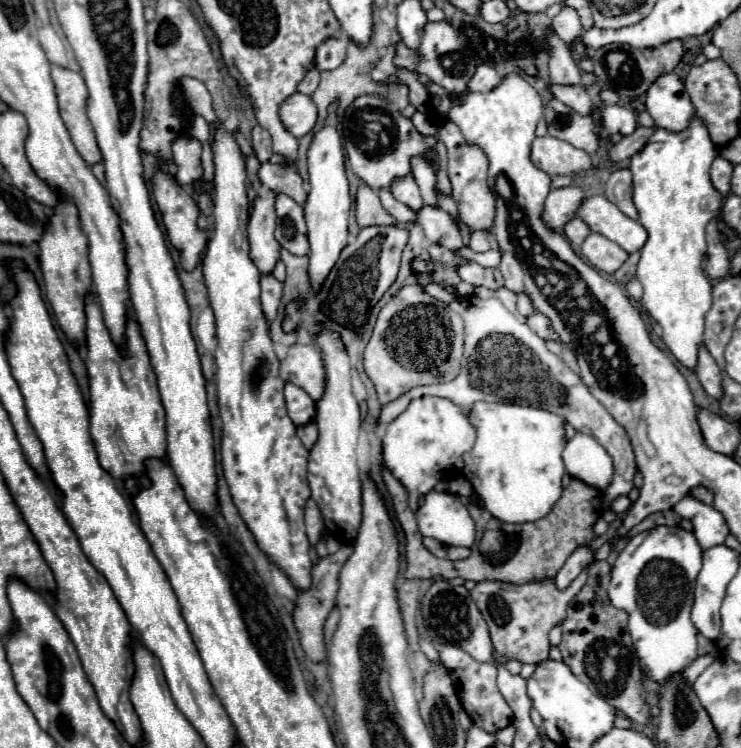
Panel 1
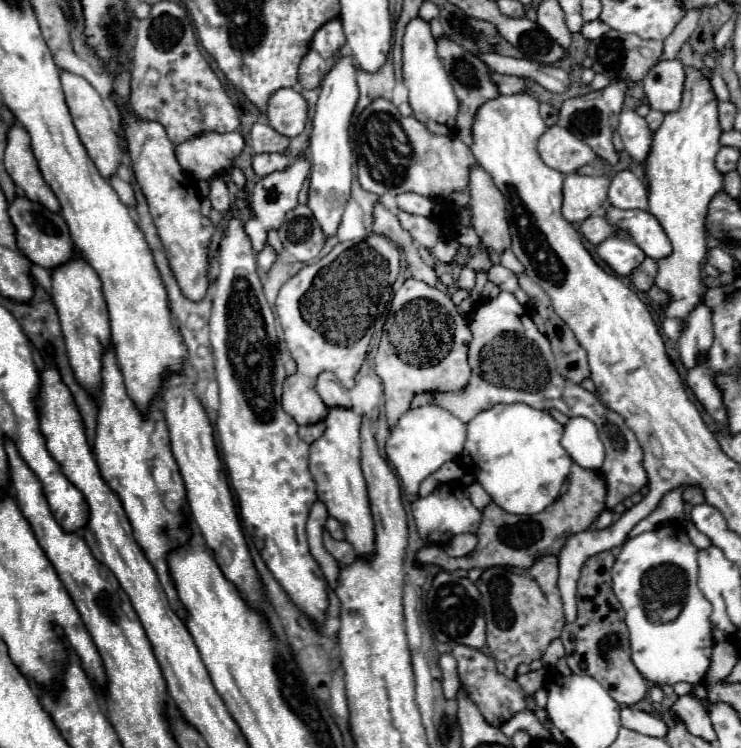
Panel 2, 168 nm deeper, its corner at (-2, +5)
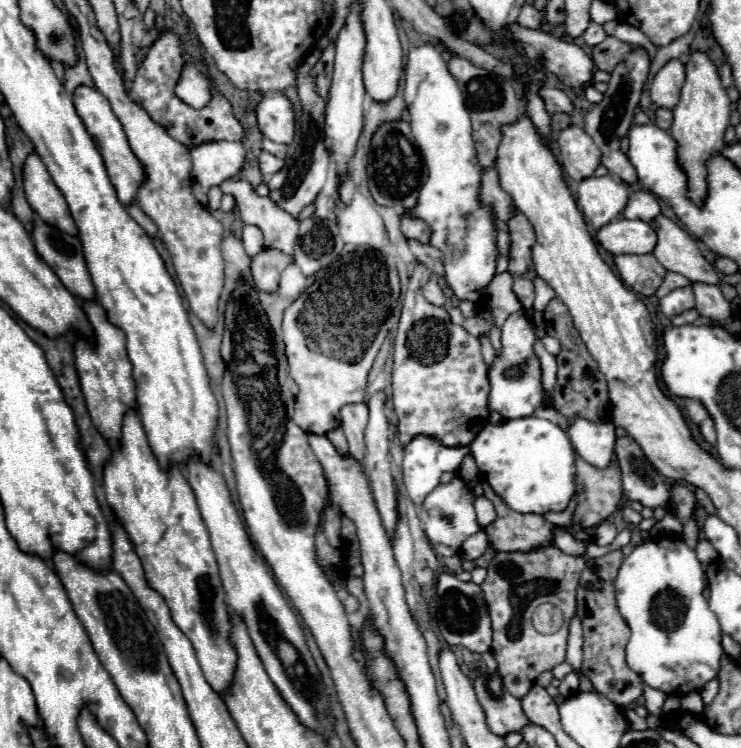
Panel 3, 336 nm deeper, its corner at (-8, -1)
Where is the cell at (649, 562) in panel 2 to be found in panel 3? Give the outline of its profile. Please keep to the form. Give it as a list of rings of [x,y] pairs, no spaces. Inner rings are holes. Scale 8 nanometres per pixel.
[[[678,535],[648,539],[622,561],[616,577],[616,599],[618,609],[632,633],[626,645],[626,661],[648,687],[658,689],[666,695],[684,695],[690,691],[700,691],[710,679],[716,677],[720,657],[724,653],[720,645],[722,631],[716,615],[708,609],[704,587],[706,579],[696,551],[690,549]]]

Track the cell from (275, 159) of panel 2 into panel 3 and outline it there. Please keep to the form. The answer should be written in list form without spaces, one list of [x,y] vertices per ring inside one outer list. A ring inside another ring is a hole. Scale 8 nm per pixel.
[[[264,151],[260,153],[258,163],[260,163],[260,171],[262,171],[264,177],[270,177],[270,175],[278,173],[284,167],[284,159],[278,159],[278,157],[274,157],[270,153],[264,153]]]

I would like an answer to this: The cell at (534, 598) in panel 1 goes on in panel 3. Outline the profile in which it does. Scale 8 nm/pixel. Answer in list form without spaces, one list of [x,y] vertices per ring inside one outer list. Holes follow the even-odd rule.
[[[554,545],[534,549],[528,553],[496,553],[494,559],[490,561],[488,577],[480,587],[484,591],[484,599],[486,599],[486,605],[490,611],[490,619],[492,619],[492,631],[494,631],[492,655],[498,661],[498,673],[504,679],[504,687],[512,695],[524,697],[542,671],[550,671],[566,659],[568,623],[570,623],[572,615],[576,613],[576,587],[578,587],[578,579],[580,579],[584,565],[586,565],[584,557],[568,557],[566,553],[560,553],[560,549],[556,549]],[[540,603],[552,603],[552,605],[562,609],[564,625],[560,627],[560,631],[556,631],[552,635],[542,635],[534,629],[532,613]]]

